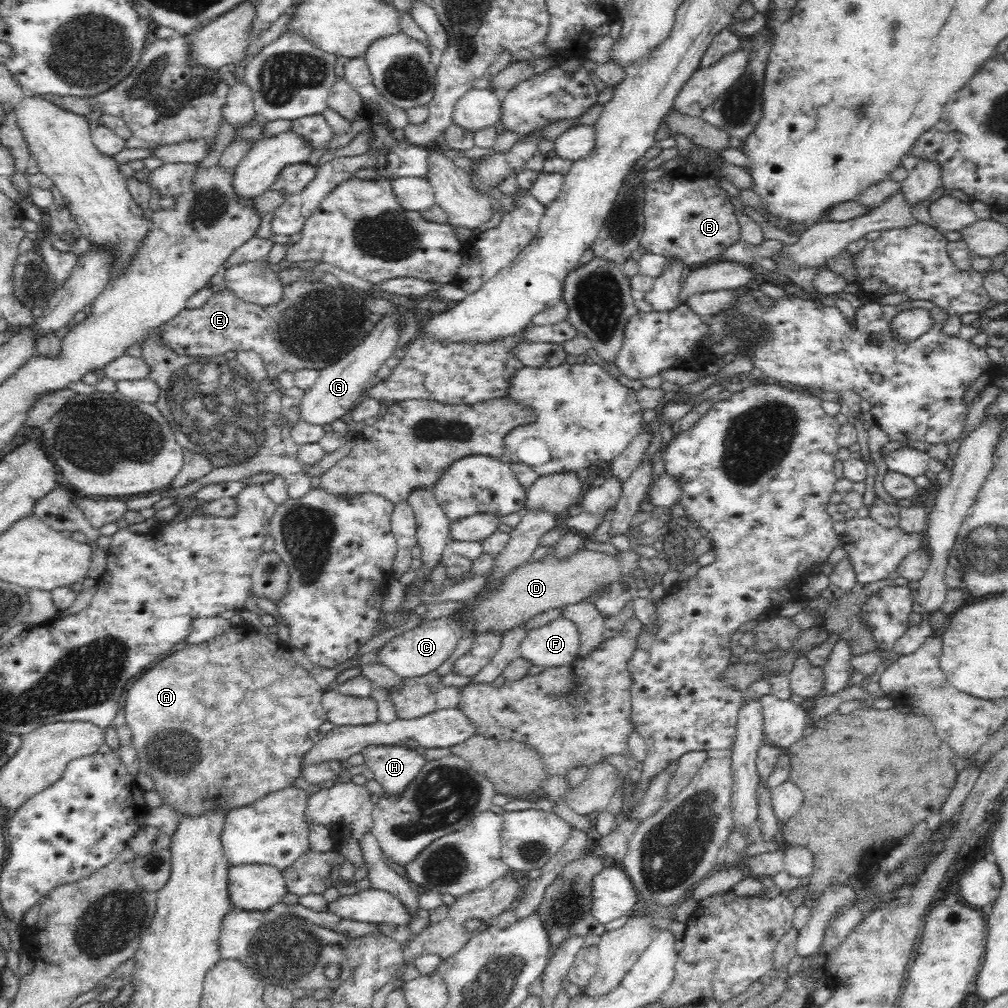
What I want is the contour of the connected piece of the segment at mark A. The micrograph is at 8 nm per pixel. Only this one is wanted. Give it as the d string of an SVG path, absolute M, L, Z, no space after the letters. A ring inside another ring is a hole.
M251 625L231 626L224 634L207 640L207 642L186 645L183 650L163 657L162 661L150 666L126 688L123 705L126 708L127 726L132 728L131 747L136 750L136 754L139 756L140 770L154 779L155 790L162 797L163 804L170 805L180 815L202 814L202 810L208 810L212 806L214 810L225 808L225 810L231 811L234 808L248 806L266 794L290 787L290 784L303 770L300 767L302 754L313 745L315 739L313 734L321 724L326 722L327 713L321 704L324 694L322 686L318 685L310 671L305 670L294 661L289 650L290 646L282 640L276 643L271 642L264 634L255 631ZM214 794L221 794L221 801L216 801L215 805L216 795Z

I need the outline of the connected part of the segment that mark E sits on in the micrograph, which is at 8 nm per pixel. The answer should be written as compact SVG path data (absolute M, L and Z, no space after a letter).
M325 280L316 282L291 282L284 285L284 298L282 302L274 306L257 306L238 298L232 291L221 285L218 292L214 292L208 301L201 308L188 310L184 308L176 316L169 318L159 326L161 338L176 354L186 356L216 356L224 355L228 350L257 352L264 361L267 376L277 378L280 372L296 372L296 370L310 368L321 370L327 365L346 356L350 350L362 342L366 330L362 328L364 324L364 314L362 308L344 292L344 287L333 288Z

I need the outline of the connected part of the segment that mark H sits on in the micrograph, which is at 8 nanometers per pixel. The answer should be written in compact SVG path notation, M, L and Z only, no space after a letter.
M380 744L362 747L367 768L374 773L388 795L401 794L425 765L426 757L403 744Z

